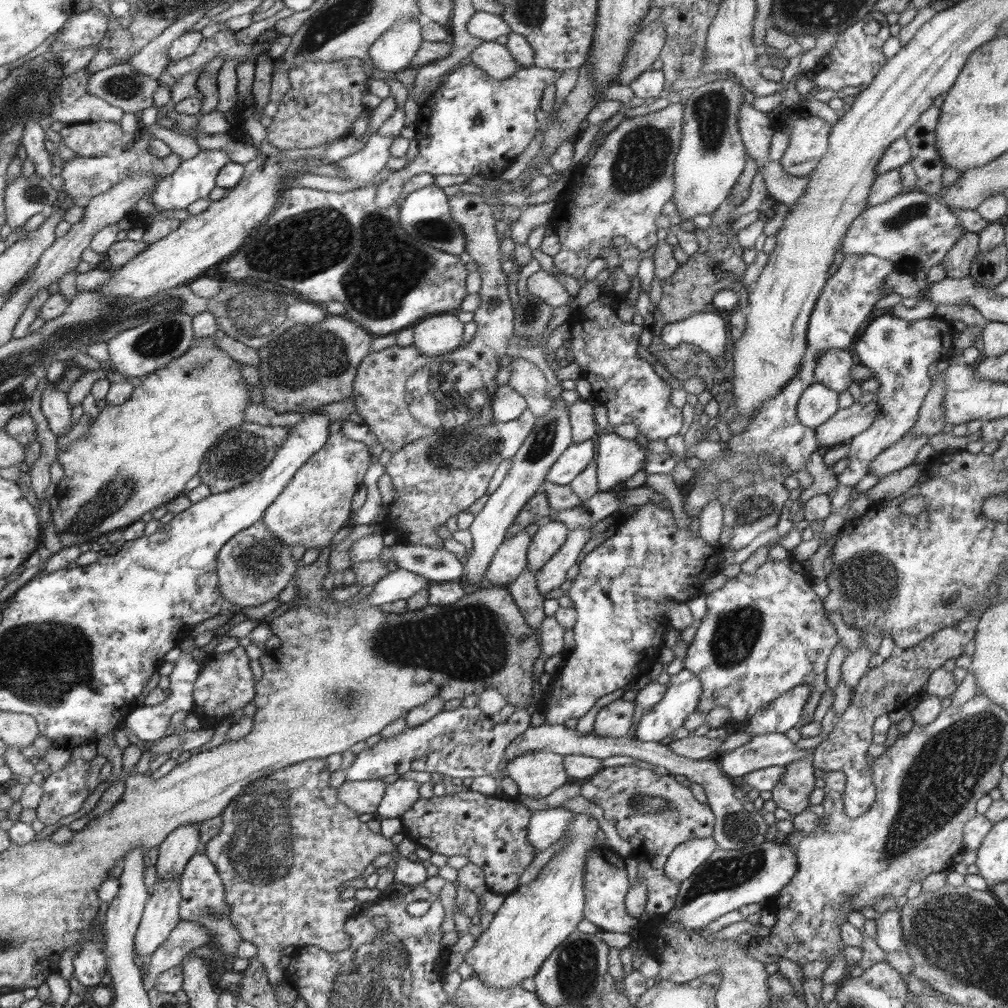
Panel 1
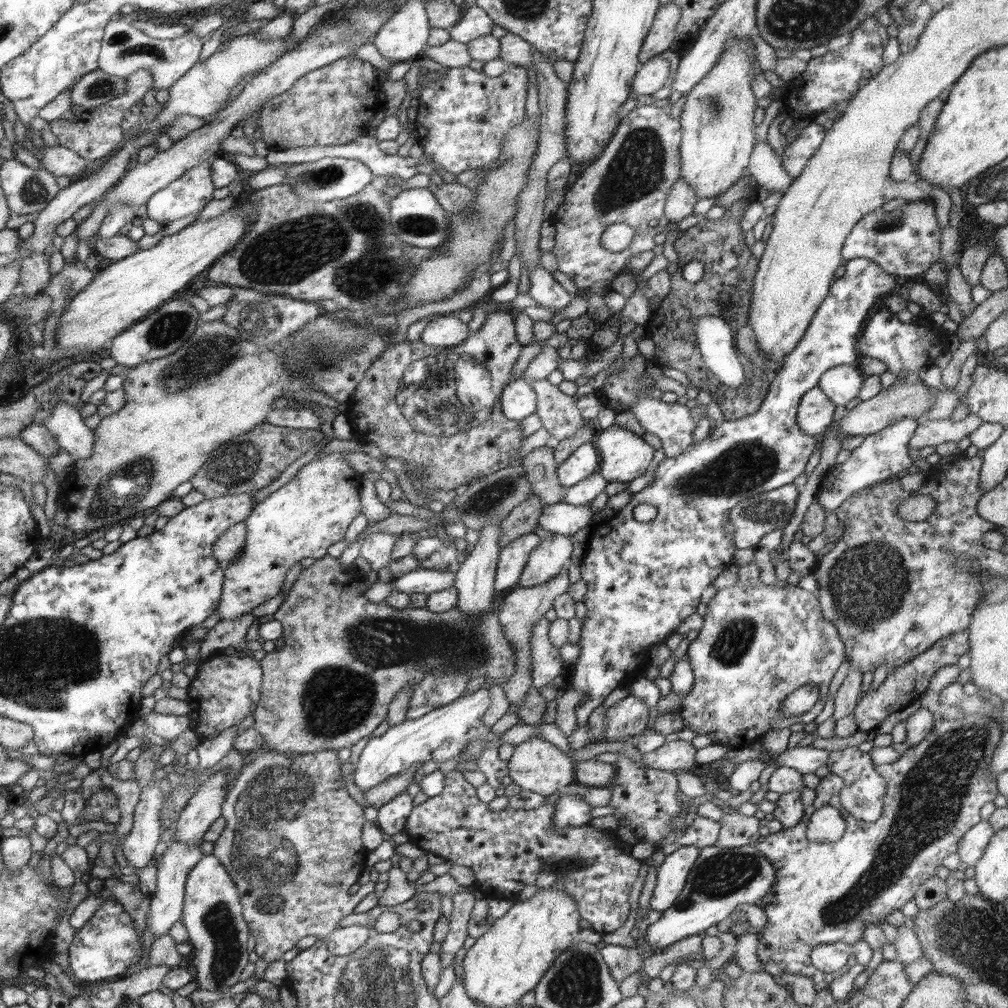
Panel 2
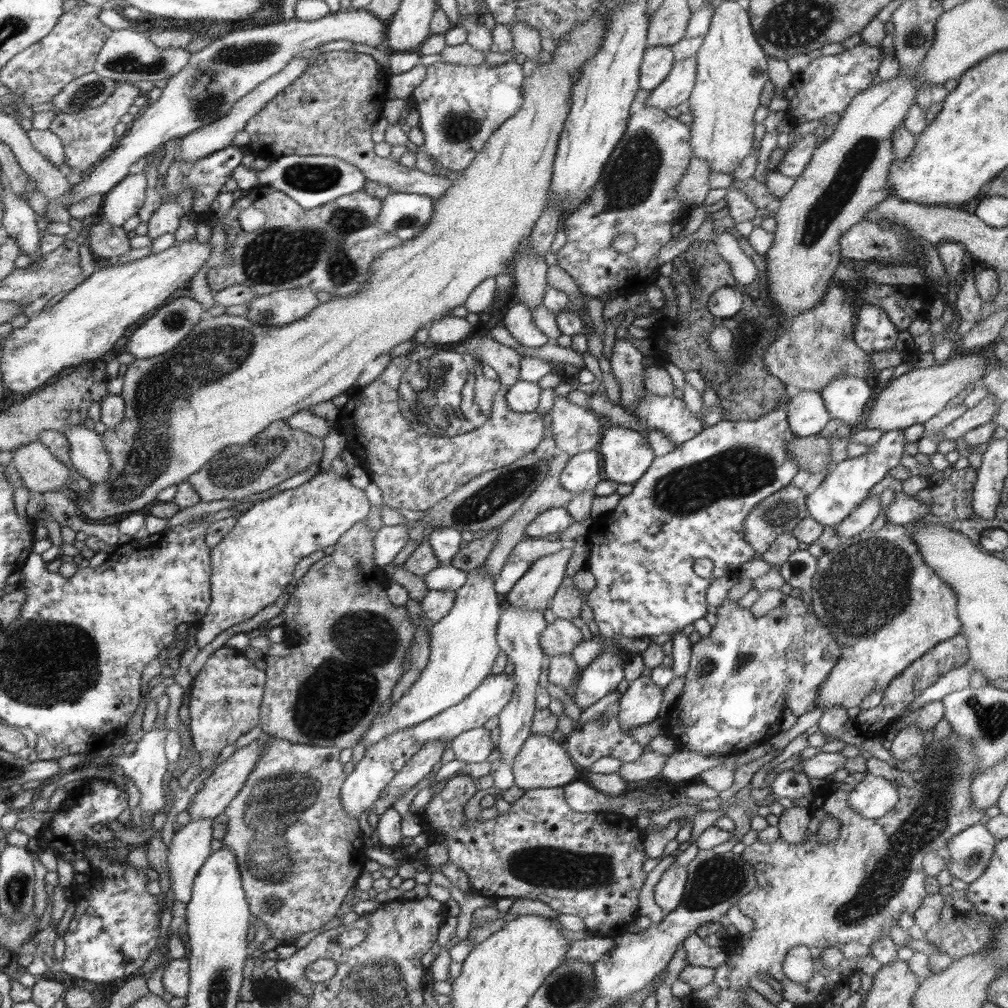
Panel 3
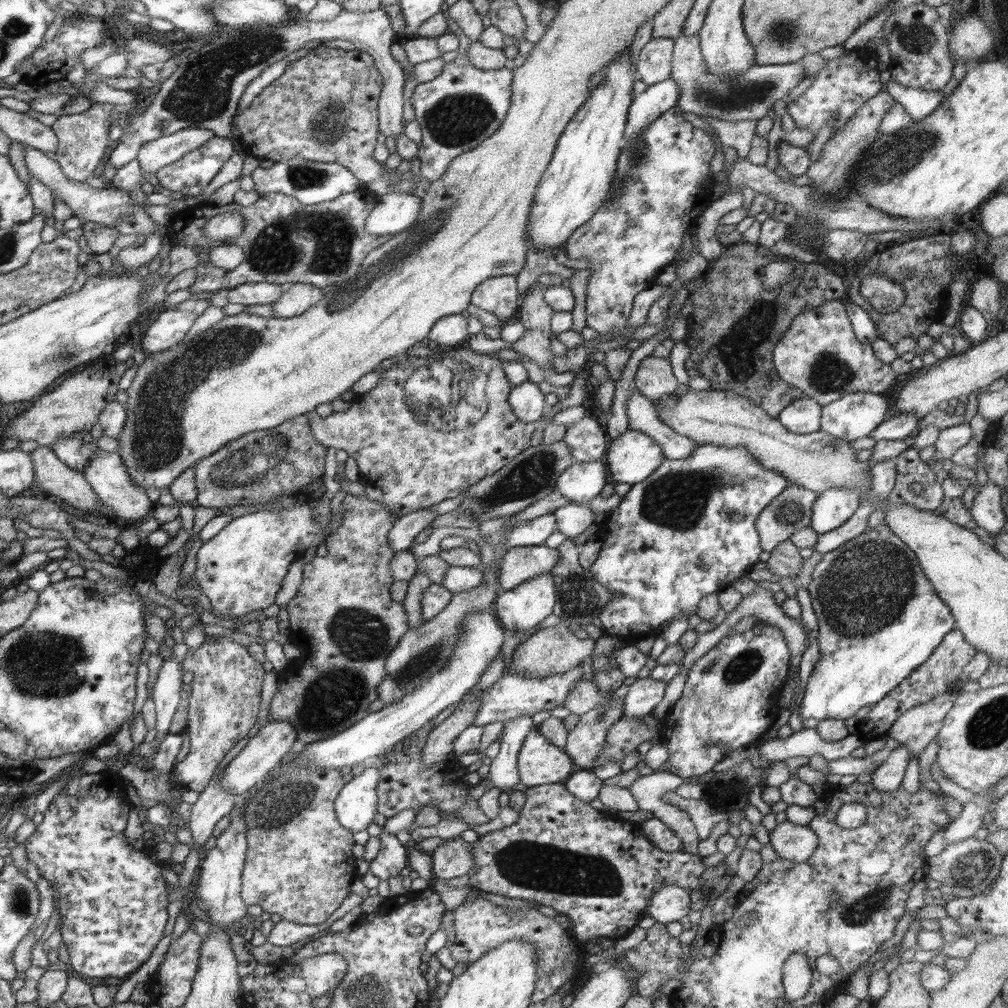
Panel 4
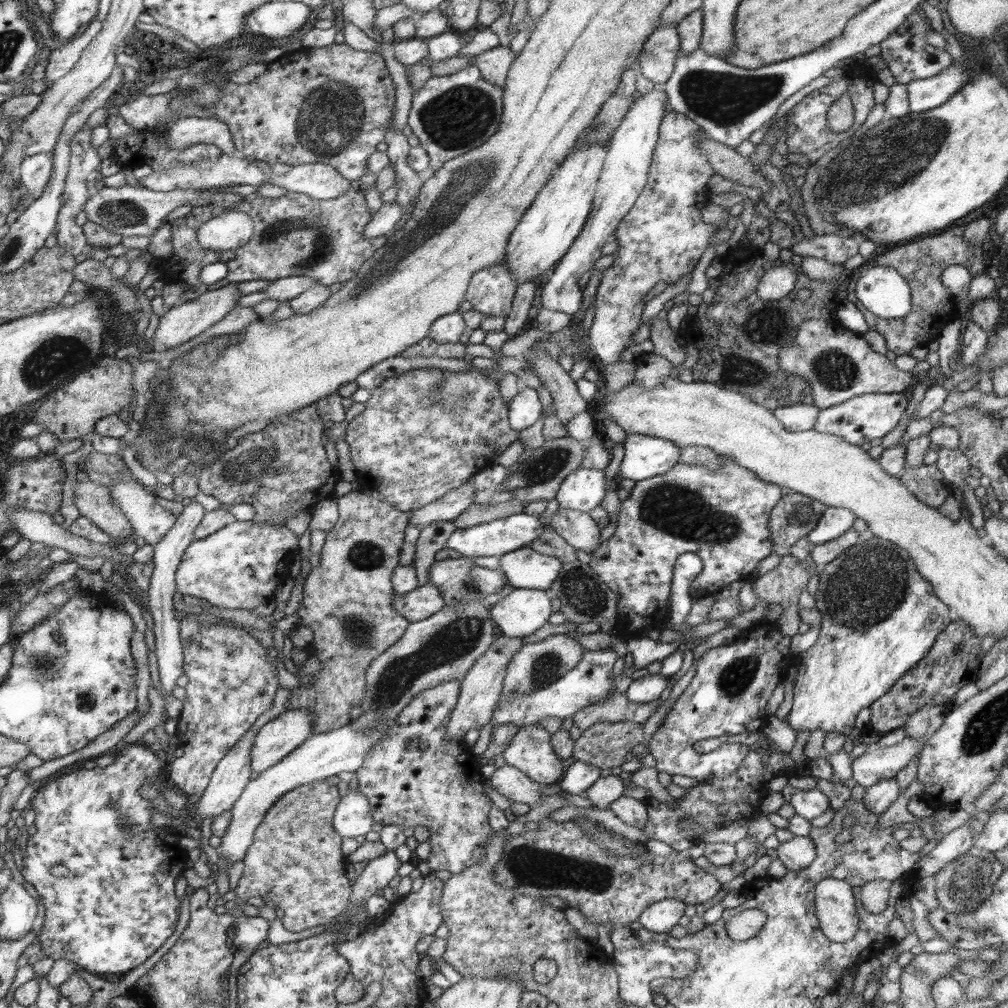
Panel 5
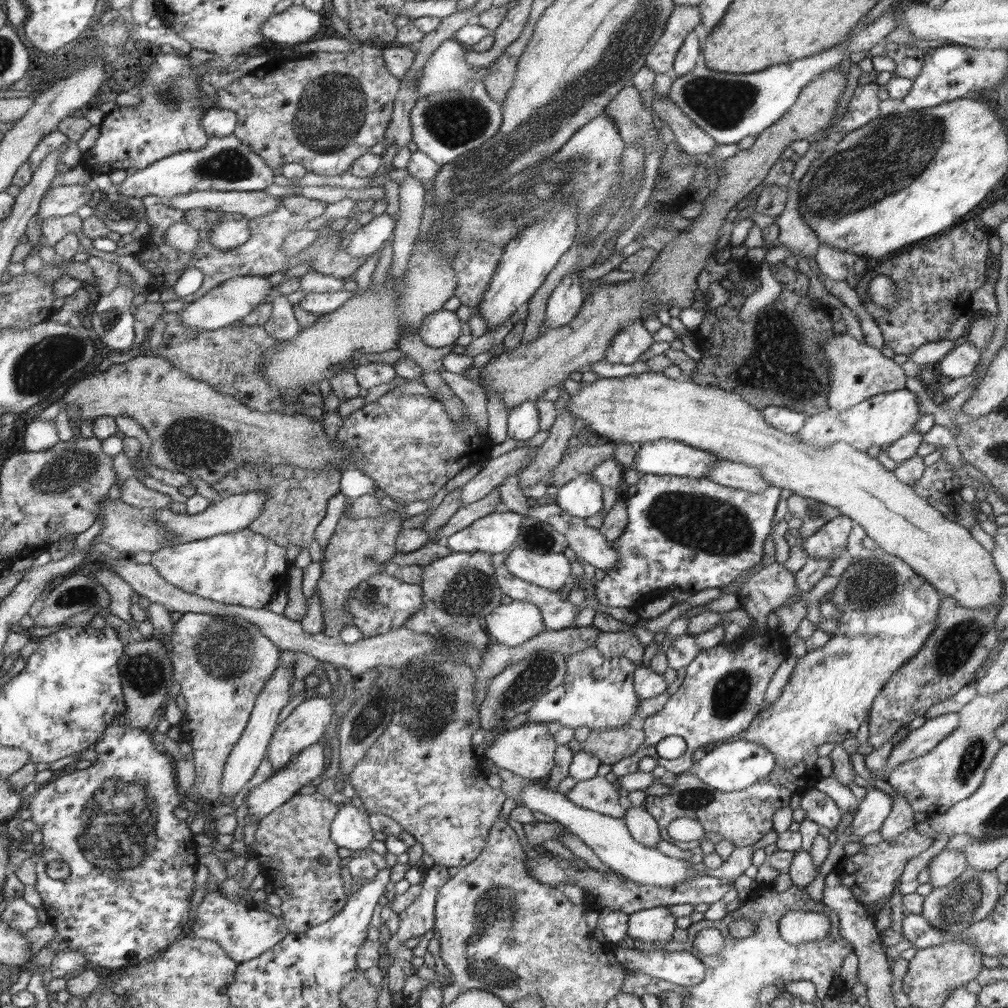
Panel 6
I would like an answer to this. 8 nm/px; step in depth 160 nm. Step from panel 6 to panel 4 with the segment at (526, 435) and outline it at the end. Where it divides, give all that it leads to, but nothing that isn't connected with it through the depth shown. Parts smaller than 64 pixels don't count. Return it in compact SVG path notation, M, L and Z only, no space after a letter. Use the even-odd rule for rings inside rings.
M527 380L512 388L509 403L514 414L522 422L538 423L548 406L544 401L544 395L536 383Z

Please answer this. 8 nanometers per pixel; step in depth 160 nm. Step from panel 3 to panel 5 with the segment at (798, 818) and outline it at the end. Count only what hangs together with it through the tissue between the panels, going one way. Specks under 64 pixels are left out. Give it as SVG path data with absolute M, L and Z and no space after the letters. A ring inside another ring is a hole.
M794 836L792 839L780 843L773 853L782 861L788 871L798 872L812 864L817 852L816 845L810 836Z

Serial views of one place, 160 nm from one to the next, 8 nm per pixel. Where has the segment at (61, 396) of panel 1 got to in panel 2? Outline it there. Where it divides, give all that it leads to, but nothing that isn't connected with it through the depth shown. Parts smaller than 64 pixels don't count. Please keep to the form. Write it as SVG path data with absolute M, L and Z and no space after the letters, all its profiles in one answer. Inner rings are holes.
M61 402L43 423L55 436L59 448L74 460L91 458L95 446L95 432L85 423L79 409Z

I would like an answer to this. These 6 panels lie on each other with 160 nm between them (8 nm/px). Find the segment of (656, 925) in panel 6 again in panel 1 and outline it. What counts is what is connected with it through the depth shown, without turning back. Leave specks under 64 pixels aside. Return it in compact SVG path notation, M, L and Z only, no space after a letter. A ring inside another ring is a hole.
M712 837L708 839L695 839L686 843L680 844L674 849L665 862L665 875L670 880L676 882L684 882L692 876L692 873L705 860L718 849L716 841Z

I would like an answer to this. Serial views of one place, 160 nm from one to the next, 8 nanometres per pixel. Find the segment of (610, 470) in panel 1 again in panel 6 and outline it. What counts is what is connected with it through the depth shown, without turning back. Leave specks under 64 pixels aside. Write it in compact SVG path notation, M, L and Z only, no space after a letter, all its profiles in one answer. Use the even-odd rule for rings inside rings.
M656 440L640 445L632 469L638 470L640 475L704 478L717 459L711 452L684 443Z

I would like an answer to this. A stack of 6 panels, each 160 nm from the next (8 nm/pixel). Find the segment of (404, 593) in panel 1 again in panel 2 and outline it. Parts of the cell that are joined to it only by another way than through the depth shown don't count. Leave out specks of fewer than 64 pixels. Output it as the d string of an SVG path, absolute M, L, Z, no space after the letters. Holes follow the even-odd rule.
M419 569L392 580L392 592L406 592L414 594L420 592L430 595L432 592L441 592L454 587L455 574L436 570Z

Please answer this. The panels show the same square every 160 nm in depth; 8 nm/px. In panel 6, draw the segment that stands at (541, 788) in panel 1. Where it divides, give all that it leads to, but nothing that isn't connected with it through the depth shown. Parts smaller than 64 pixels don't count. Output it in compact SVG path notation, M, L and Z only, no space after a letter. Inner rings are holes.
M528 721L518 728L511 728L503 733L498 733L492 740L492 744L485 749L484 757L488 761L488 765L494 764L499 768L504 768L504 770L510 770L516 776L543 782L554 768L557 746L547 723Z

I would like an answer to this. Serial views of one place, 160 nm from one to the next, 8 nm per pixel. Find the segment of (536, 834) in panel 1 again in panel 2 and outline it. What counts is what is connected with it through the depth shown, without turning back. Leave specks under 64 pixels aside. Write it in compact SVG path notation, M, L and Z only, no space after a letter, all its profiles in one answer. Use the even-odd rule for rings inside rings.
M562 795L557 800L555 825L559 829L588 825L593 819L592 808L580 795Z

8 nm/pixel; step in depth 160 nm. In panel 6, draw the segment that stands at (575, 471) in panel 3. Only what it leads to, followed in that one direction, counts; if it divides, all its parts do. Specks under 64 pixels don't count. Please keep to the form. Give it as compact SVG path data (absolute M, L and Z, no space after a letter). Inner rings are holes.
M581 474L559 487L555 503L577 518L588 518L603 510L603 486L592 474Z

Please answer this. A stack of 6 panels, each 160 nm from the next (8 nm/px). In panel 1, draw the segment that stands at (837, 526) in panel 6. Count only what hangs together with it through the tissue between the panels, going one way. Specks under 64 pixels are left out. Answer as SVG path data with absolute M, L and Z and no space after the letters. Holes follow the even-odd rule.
M893 314L876 317L854 343L860 364L868 366L880 383L877 400L880 412L875 423L848 442L847 467L837 475L837 484L854 487L870 472L870 463L889 446L898 442L919 417L919 408L933 386L928 368L933 362L948 362L954 353L954 328L951 322L936 316L906 321Z

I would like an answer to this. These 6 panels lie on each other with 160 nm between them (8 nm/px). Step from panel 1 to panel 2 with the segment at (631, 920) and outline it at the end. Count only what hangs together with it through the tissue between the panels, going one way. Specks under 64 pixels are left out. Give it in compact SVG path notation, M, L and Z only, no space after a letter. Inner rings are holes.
M454 769L445 776L444 790L414 807L408 816L405 830L409 842L418 848L441 856L446 861L465 866L472 870L475 878L475 890L483 898L515 900L524 886L536 884L542 872L548 872L548 888L565 890L575 901L578 914L590 922L590 930L602 933L618 930L630 914L629 894L632 884L639 876L642 860L631 852L625 852L625 846L615 837L616 831L602 832L592 825L580 825L559 829L555 825L557 800L561 797L556 791L546 797L546 802L538 808L515 810L508 806L504 810L492 812L476 796L476 788L468 783L462 771Z

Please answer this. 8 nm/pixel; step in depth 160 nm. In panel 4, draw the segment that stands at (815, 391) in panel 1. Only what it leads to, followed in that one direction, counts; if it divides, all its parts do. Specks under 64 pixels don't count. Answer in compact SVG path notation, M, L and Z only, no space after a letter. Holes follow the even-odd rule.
M804 396L784 408L777 419L790 432L807 435L820 431L821 408L821 404Z

